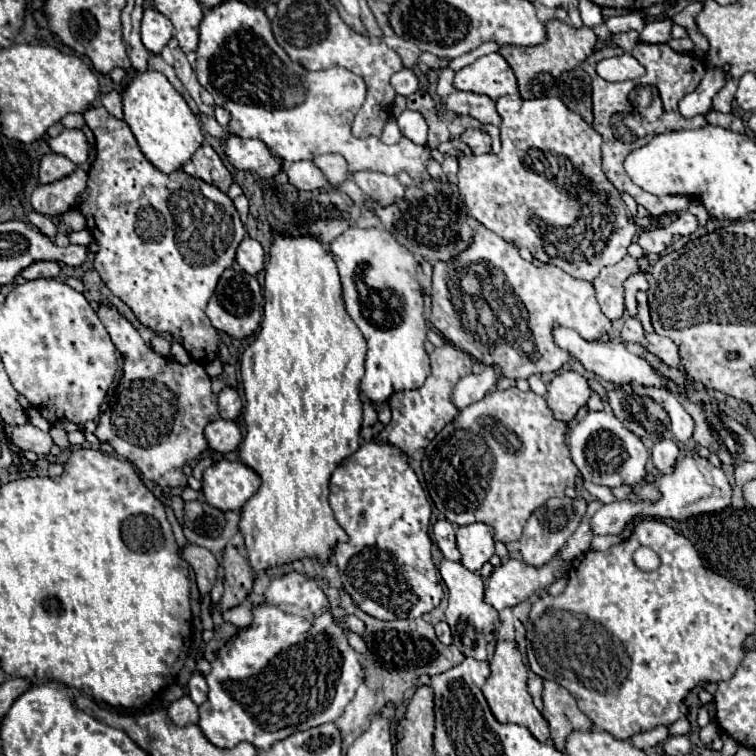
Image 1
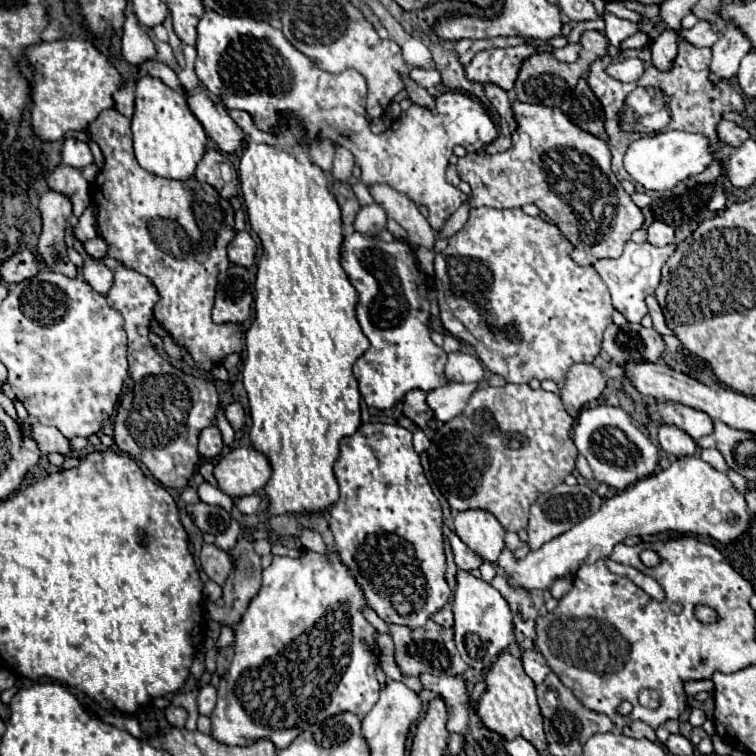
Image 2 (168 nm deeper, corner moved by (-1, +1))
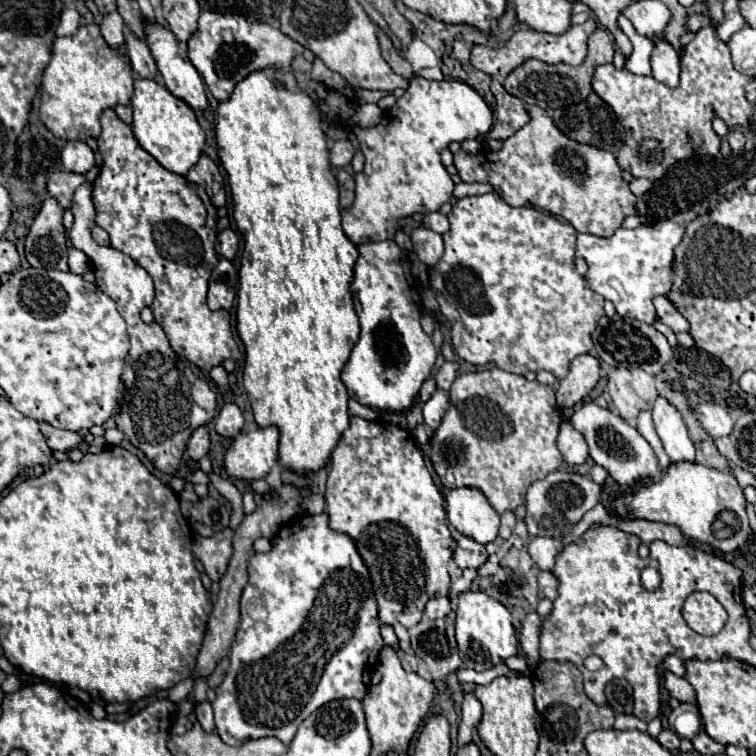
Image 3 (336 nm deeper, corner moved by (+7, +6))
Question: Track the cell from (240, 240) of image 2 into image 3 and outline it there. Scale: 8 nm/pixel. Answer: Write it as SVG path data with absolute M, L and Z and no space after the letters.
M224 229L218 233L218 241L216 241L216 253L224 259L234 259L240 247L240 239L232 229Z

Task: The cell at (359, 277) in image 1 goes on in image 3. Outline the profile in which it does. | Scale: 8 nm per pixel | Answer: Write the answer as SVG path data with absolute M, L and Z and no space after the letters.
M378 241L358 245L360 257L354 265L352 293L358 303L356 315L360 319L360 339L354 345L350 359L342 369L342 383L348 389L348 395L366 407L376 407L384 411L404 411L412 405L422 383L430 377L430 371L436 363L438 349L432 339L420 327L420 295L412 281L410 265L402 265L402 249L394 241Z

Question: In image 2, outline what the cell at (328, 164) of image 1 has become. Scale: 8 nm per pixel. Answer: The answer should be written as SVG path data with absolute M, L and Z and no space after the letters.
M340 146L340 148L336 150L336 156L334 156L334 168L332 168L334 178L336 178L336 180L342 180L342 182L350 180L352 168L354 168L354 156L352 156L352 152Z

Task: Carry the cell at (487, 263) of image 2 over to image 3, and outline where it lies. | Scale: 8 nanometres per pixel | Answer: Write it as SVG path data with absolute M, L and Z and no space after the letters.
M486 193L486 195L478 195L478 197L464 197L460 201L456 201L456 205L452 207L452 211L448 213L450 219L450 231L442 235L444 239L444 255L440 257L440 261L430 267L430 285L436 291L436 297L442 305L442 313L452 321L454 329L466 329L470 335L470 345L462 347L462 349L454 349L458 353L458 357L462 357L468 363L474 365L486 365L486 363L494 363L498 369L504 369L508 373L516 373L516 375L526 375L528 371L550 371L556 379L564 379L568 375L568 367L570 361L576 355L584 355L592 351L592 331L596 329L596 321L598 321L598 311L604 311L604 297L600 297L596 291L592 291L588 287L588 281L584 277L584 273L588 271L586 261L580 261L576 257L576 231L570 223L560 221L558 217L550 217L548 213L536 211L532 207L512 207L506 205L496 193Z

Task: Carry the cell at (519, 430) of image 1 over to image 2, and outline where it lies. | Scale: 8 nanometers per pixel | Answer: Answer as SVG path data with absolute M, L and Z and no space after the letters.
M528 384L476 388L464 412L446 424L438 424L432 434L432 444L428 448L432 478L454 512L482 508L492 512L506 530L518 532L528 526L528 508L532 502L540 494L562 484L574 470L578 450L570 438L572 422L574 418L564 410L560 396L554 392L542 388L532 390Z

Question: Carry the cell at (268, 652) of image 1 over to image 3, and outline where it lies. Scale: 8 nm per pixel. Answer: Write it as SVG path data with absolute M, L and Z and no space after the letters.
M326 513L302 515L282 525L276 535L278 537L268 553L254 553L250 559L250 581L242 593L242 621L230 647L230 669L216 687L216 699L212 703L216 733L228 743L230 737L236 741L276 737L288 745L298 725L324 703L350 697L360 701L370 685L370 657L374 655L376 665L378 653L384 647L370 575L356 551L354 541L332 531L328 527Z

